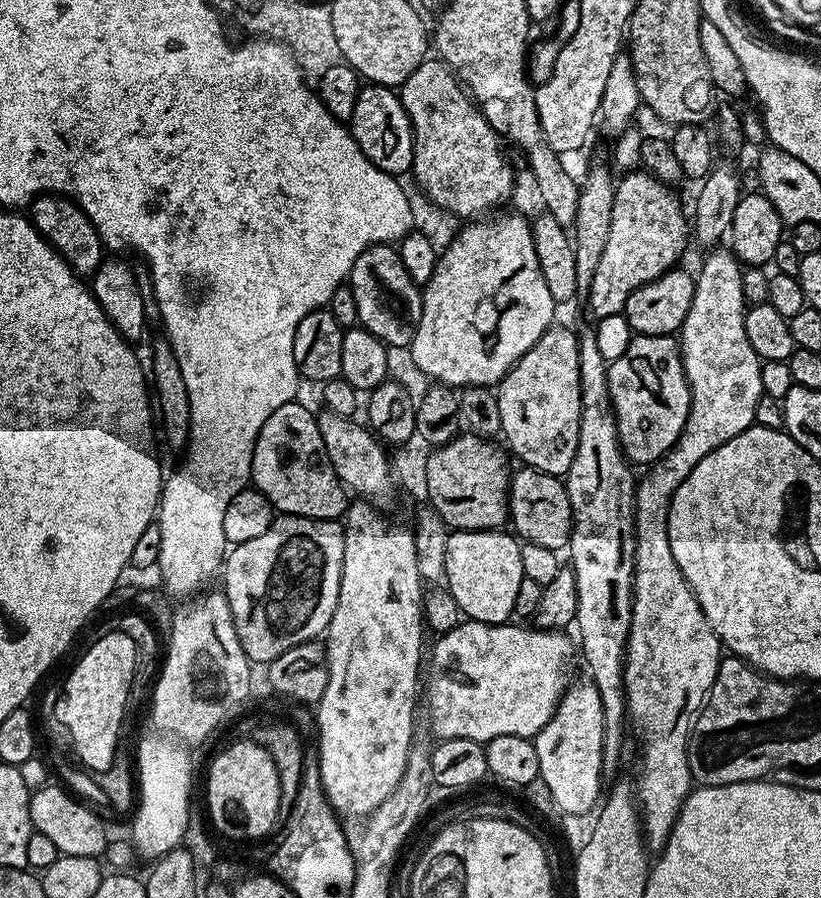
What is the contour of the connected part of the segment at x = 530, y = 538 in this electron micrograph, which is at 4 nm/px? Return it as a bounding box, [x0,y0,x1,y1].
[508,466,572,549]

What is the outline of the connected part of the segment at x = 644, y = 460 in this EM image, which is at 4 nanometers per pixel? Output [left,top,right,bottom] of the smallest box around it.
[608,335,690,466]

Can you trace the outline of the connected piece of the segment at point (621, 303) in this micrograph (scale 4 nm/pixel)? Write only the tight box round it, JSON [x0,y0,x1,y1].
[586,170,690,317]

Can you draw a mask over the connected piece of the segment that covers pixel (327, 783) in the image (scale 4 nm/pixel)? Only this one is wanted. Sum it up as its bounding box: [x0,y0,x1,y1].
[314,502,426,817]

